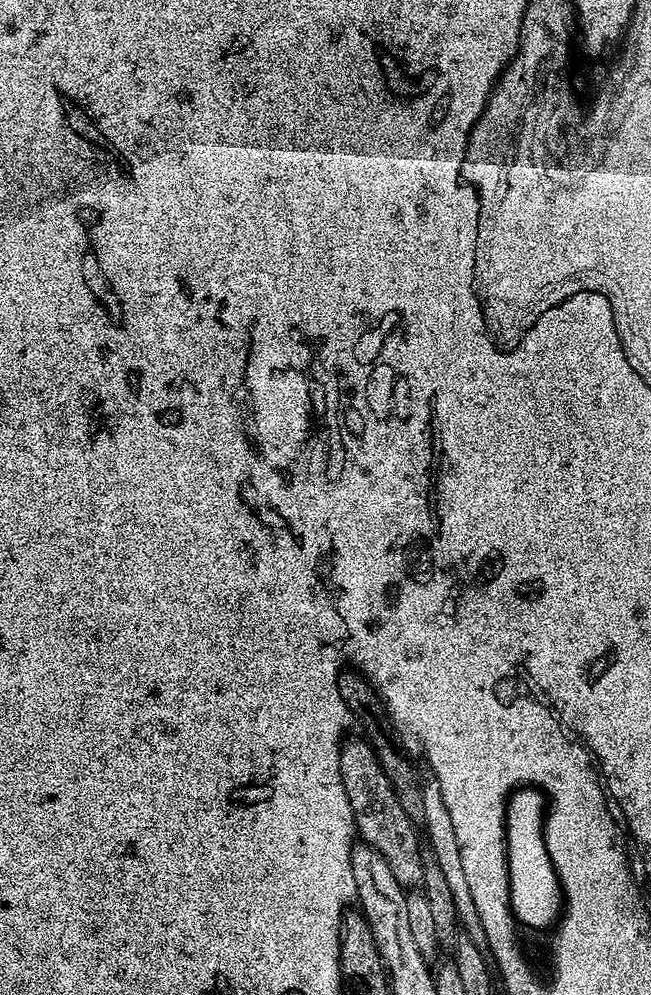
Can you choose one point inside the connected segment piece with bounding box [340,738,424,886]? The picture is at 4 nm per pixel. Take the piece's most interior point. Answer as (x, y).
(381, 823)

